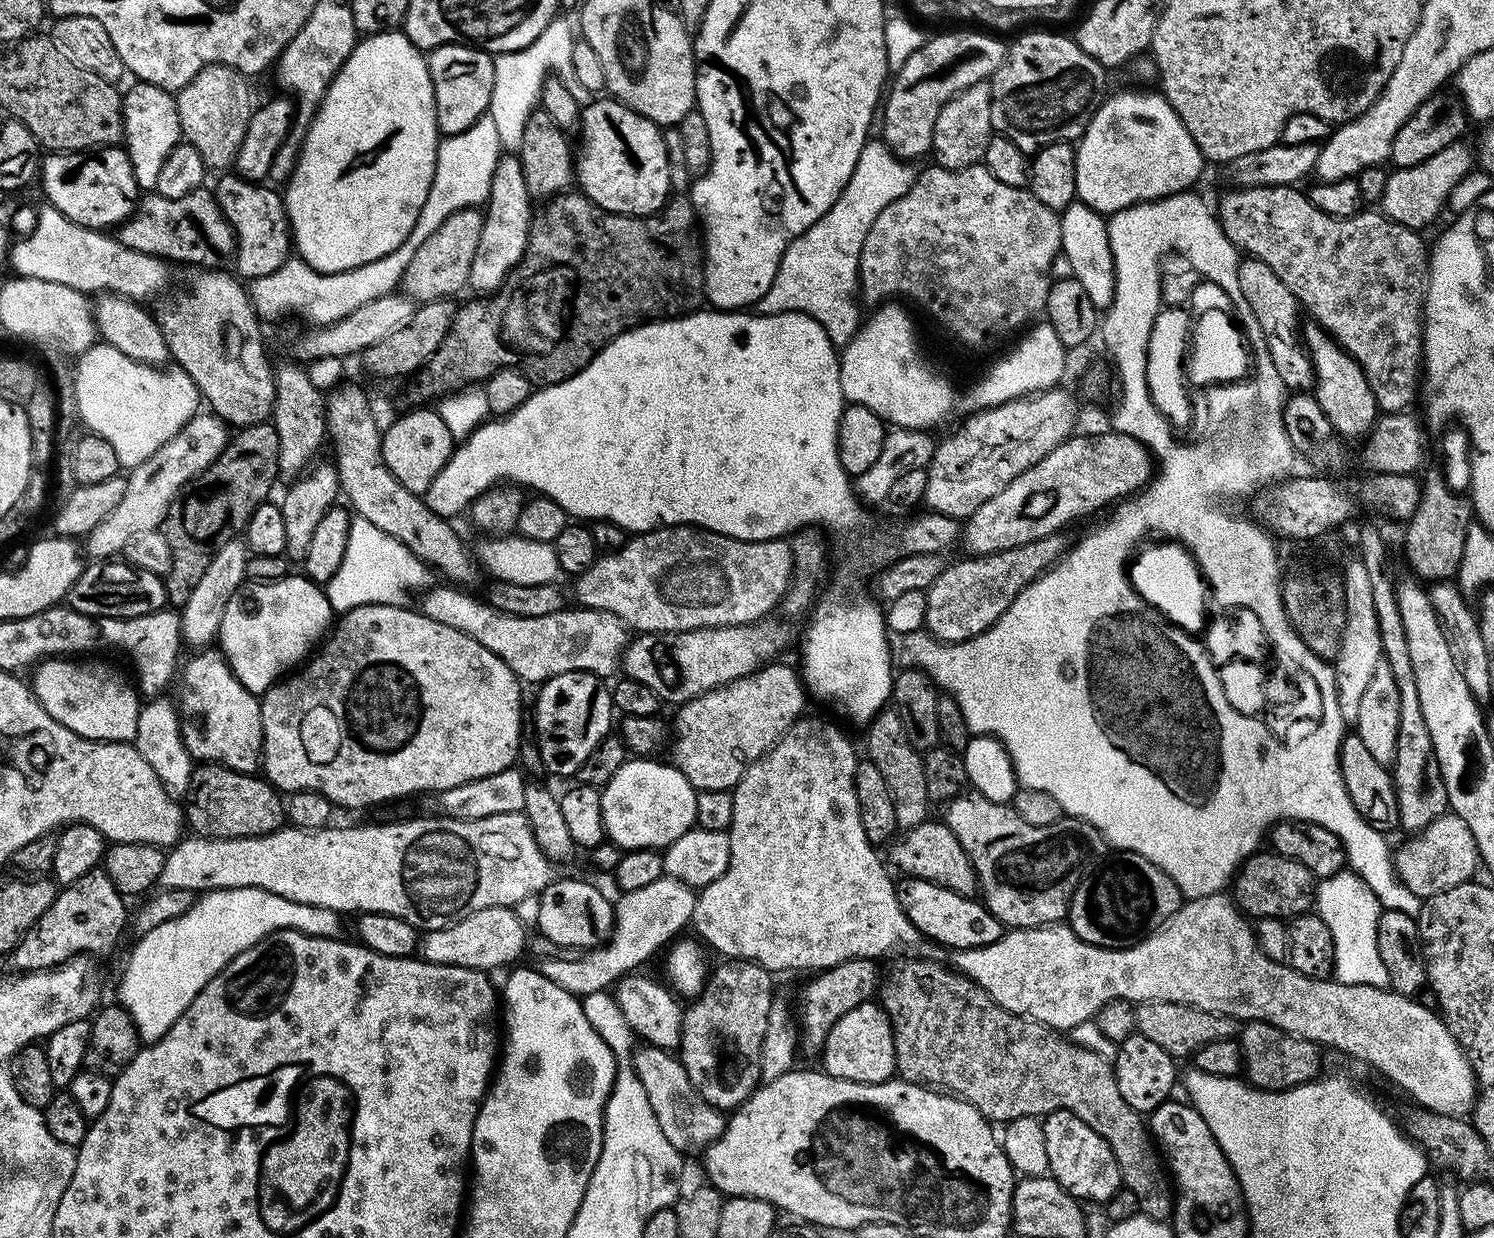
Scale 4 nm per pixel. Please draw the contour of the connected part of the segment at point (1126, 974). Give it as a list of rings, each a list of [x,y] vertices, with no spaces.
[[[1215,892],[1213,896],[1203,896],[1197,900],[1188,900],[1181,903],[1180,909],[1157,932],[1152,933],[1151,936],[1145,936],[1143,940],[1131,946],[1123,948],[1099,948],[1079,940],[1072,933],[1072,929],[1067,926],[1049,926],[1046,928],[1008,930],[1005,931],[998,942],[994,942],[990,946],[956,950],[951,953],[951,956],[953,960],[951,960],[951,963],[956,971],[963,972],[975,984],[982,986],[982,990],[986,990],[986,994],[990,994],[990,998],[998,1006],[1002,1006],[1007,1012],[1013,1012],[1015,1016],[1027,1016],[1029,1020],[1036,1020],[1038,1023],[1046,1025],[1047,1028],[1057,1030],[1074,1029],[1082,1022],[1093,1019],[1097,1010],[1102,1006],[1106,1006],[1111,1000],[1178,1002],[1179,1004],[1189,1004],[1198,1010],[1217,1012],[1219,1016],[1230,1016],[1237,1022],[1247,1022],[1249,1020],[1270,1022],[1270,1026],[1278,1026],[1278,1030],[1286,1030],[1286,1034],[1291,1036],[1309,1040],[1323,1046],[1325,1049],[1337,1048],[1338,1051],[1345,1052],[1346,1055],[1353,1056],[1354,1059],[1361,1060],[1362,1063],[1369,1064],[1372,1068],[1377,1068],[1390,1083],[1397,1084],[1406,1095],[1413,1096],[1420,1103],[1417,1105],[1421,1109],[1429,1112],[1464,1118],[1471,1113],[1476,1102],[1476,1075],[1472,1073],[1470,1062],[1466,1058],[1466,1054],[1460,1049],[1460,1043],[1452,1037],[1450,1030],[1444,1025],[1444,1021],[1440,1019],[1439,1015],[1431,1007],[1428,1009],[1426,1005],[1419,1004],[1419,999],[1403,996],[1389,990],[1387,987],[1375,988],[1372,985],[1346,985],[1341,984],[1335,978],[1315,980],[1312,976],[1307,976],[1298,970],[1294,970],[1287,963],[1279,964],[1270,958],[1266,958],[1266,954],[1260,948],[1260,943],[1256,940],[1256,933],[1249,917],[1237,908],[1235,899],[1224,892]]]

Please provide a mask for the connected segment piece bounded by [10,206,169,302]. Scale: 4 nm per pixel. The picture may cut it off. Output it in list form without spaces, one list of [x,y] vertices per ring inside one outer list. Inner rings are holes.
[[[51,206],[41,210],[32,236],[19,240],[10,248],[10,268],[16,276],[58,282],[85,294],[112,293],[139,302],[147,302],[168,284],[169,265],[165,261],[122,246],[119,238],[107,231],[78,226]]]

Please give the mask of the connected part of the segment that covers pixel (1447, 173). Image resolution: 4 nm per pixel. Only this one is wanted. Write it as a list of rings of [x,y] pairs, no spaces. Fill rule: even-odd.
[[[1458,139],[1446,146],[1446,150],[1438,150],[1434,158],[1418,162],[1418,166],[1406,166],[1389,171],[1386,190],[1378,205],[1379,211],[1402,226],[1424,230],[1440,211],[1445,211],[1448,196],[1454,190],[1454,186],[1458,186],[1458,181],[1473,171],[1474,152],[1464,143],[1463,139]]]

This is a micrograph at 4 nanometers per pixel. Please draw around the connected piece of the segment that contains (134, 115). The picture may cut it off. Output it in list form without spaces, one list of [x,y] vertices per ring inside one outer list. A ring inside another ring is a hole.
[[[143,82],[133,83],[129,92],[123,93],[124,101],[124,138],[123,147],[134,166],[136,185],[141,190],[155,189],[158,174],[162,174],[162,166],[166,158],[181,143],[180,123],[176,109],[175,95],[167,88],[159,88]]]

